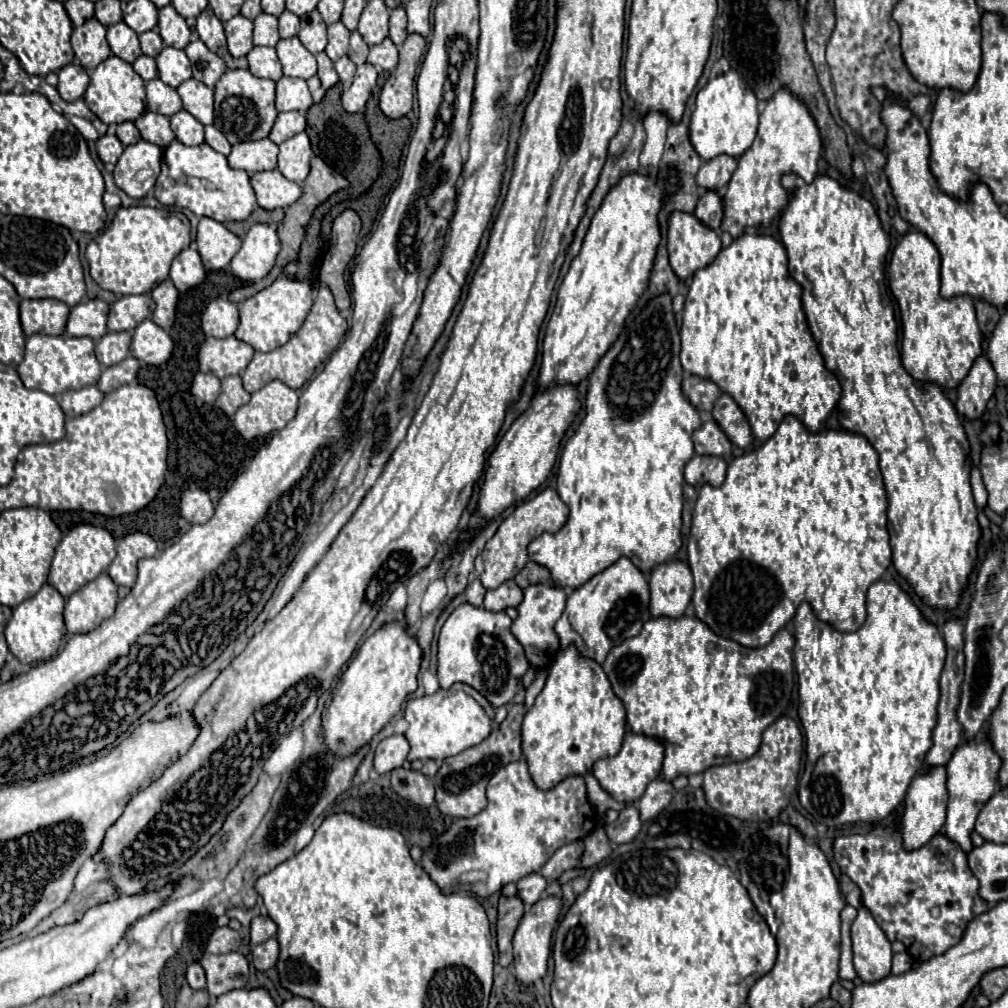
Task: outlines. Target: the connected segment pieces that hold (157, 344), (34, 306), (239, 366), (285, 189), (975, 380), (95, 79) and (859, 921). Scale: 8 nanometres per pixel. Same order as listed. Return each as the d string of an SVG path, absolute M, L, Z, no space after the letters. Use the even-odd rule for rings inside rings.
M144 319L134 329L132 341L134 341L134 345L130 345L130 353L148 365L166 363L170 359L172 347L174 347L170 335L150 319Z
M22 299L20 301L20 323L24 335L34 333L62 335L66 329L70 307L58 299Z
M234 335L226 339L208 337L198 351L200 371L214 373L220 379L228 375L238 375L246 369L252 355L254 349L248 343L236 339Z
M278 169L254 173L250 179L256 191L258 205L268 211L278 209L278 207L288 207L302 195L300 185L286 179Z
M982 353L976 357L968 375L958 385L958 401L956 401L958 413L966 415L968 419L982 417L994 389L996 389L996 371L986 353Z
M110 55L94 71L90 71L90 85L84 99L90 111L106 125L136 121L146 111L146 93L142 77L132 69L130 63L126 63L116 55Z
M866 907L858 909L858 917L852 923L852 949L854 969L864 983L874 983L890 975L890 941Z

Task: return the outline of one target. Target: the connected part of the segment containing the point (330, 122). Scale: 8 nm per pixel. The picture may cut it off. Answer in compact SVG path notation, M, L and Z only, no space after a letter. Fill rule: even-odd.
M336 83L330 87L320 103L314 103L308 109L308 127L306 133L312 141L312 149L318 157L322 157L334 171L344 175L350 181L350 195L360 197L370 185L376 181L380 173L380 151L370 139L368 125L362 113L346 113L340 105L342 85Z

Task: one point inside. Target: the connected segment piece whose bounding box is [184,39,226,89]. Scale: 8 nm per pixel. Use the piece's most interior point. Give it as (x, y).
(207, 66)

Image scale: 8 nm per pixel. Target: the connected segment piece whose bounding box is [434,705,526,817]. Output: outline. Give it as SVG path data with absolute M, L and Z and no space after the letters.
M512 705L506 719L492 729L492 733L478 745L468 747L466 751L444 759L442 767L434 775L436 785L436 803L438 809L448 817L472 817L484 809L486 801L486 783L488 779L506 763L516 761L522 757L522 739L520 739L520 725L526 715L524 705Z

